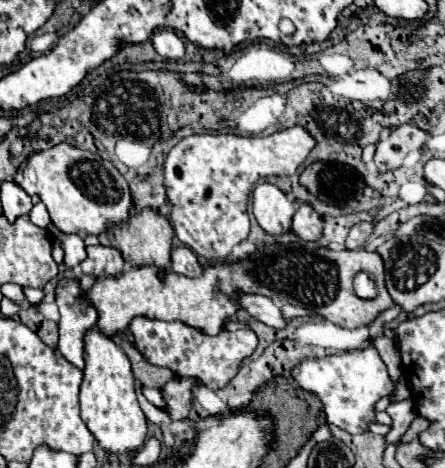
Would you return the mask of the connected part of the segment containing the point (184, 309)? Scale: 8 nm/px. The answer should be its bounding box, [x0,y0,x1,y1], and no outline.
[84,246,394,336]

